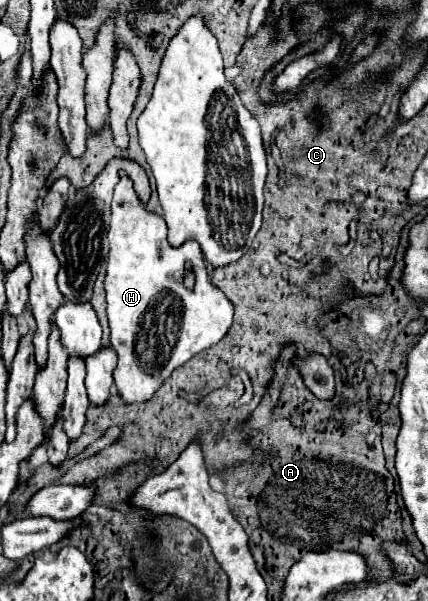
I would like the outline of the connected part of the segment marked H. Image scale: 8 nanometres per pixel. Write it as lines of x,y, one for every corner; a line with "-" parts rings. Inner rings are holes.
124,173
114,188
108,240
108,322
110,342
118,352
114,382
124,402
144,402
154,396
174,368
228,334
234,308
226,294
210,282
200,244
188,240
180,248
170,246
164,218
140,202
133,182
-
186,264
192,266
196,276
192,290
184,286

